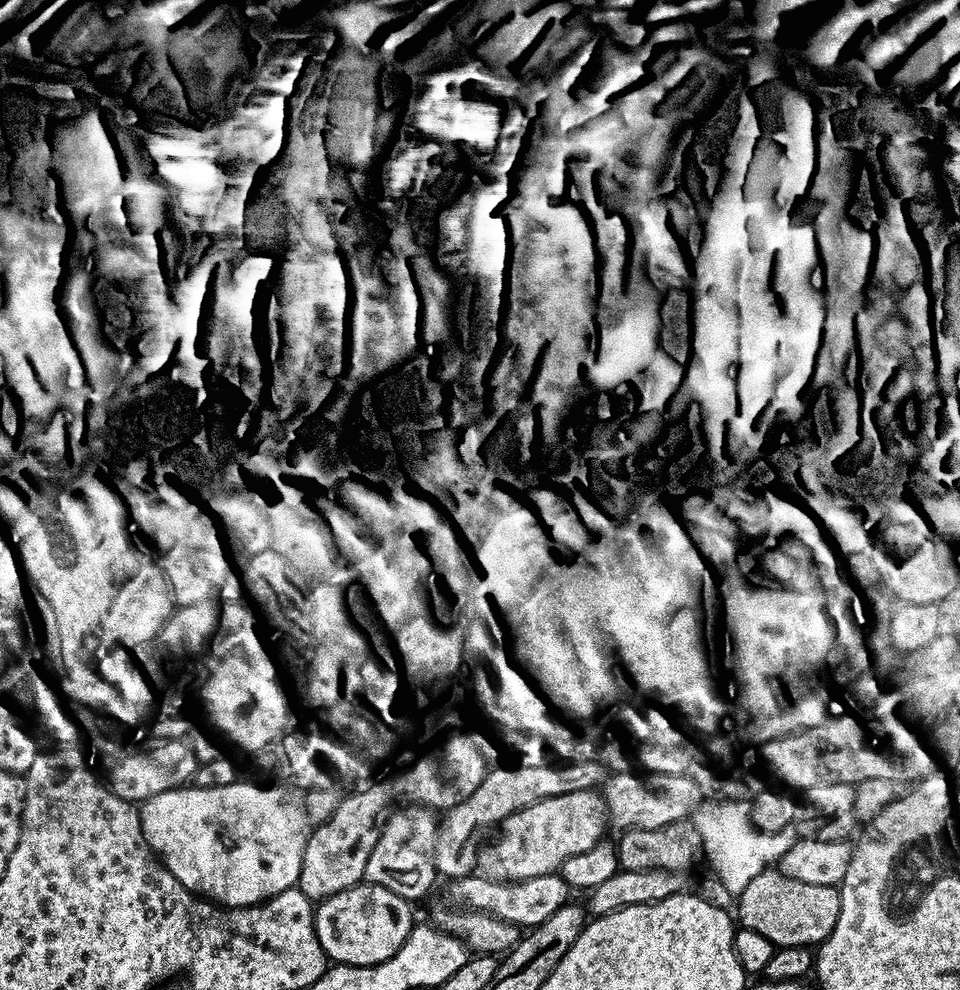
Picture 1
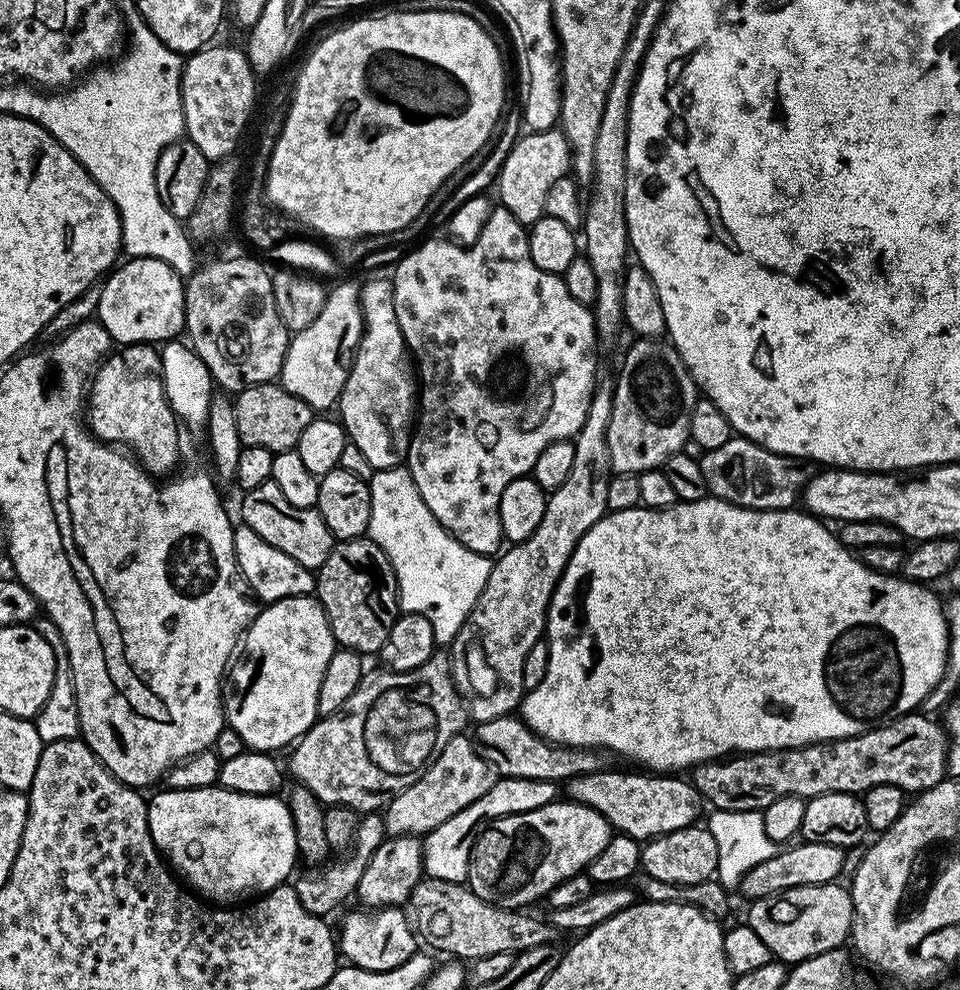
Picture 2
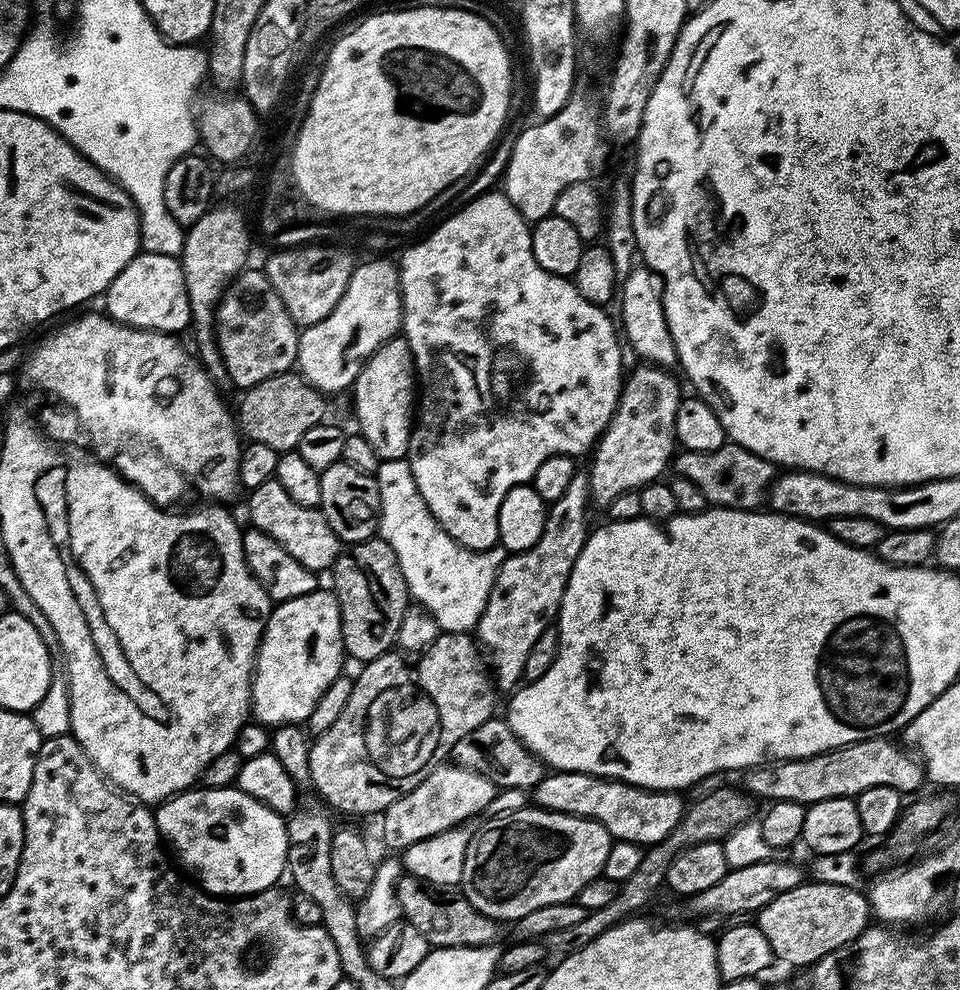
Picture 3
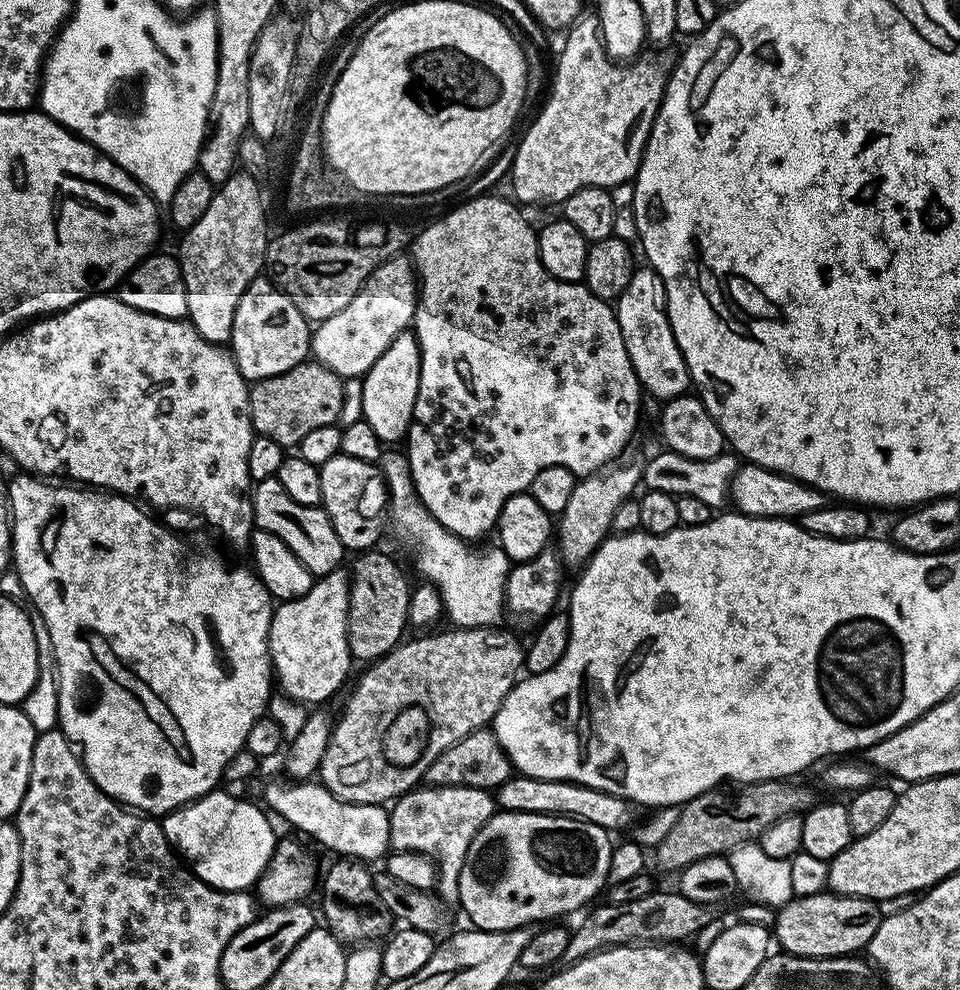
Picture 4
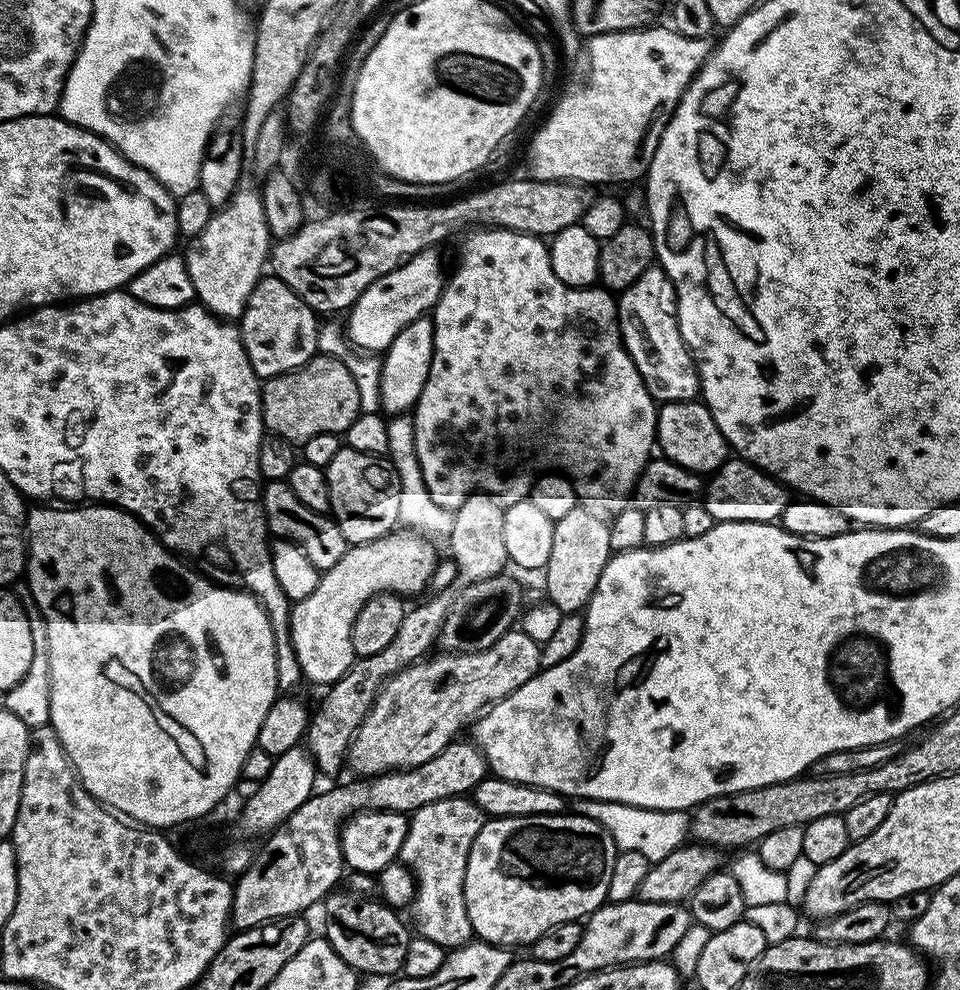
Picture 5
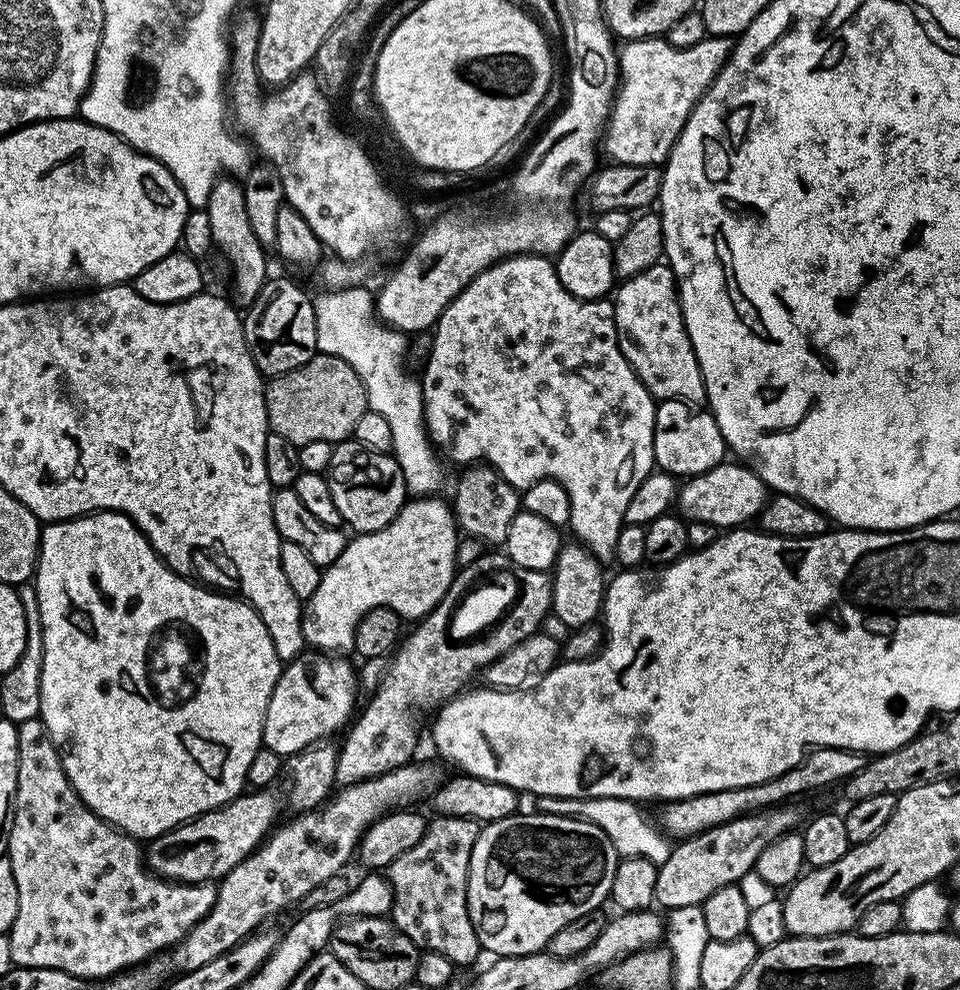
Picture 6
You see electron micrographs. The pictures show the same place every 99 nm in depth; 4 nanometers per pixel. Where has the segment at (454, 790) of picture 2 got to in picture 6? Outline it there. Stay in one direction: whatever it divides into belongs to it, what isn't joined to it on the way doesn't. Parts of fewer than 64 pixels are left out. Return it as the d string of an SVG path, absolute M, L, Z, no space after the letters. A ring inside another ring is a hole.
M437 815L435 819L428 820L428 829L426 834L422 834L422 842L406 850L406 854L398 854L398 858L394 858L394 862L386 869L394 894L390 919L395 928L406 934L406 938L410 938L410 942L414 942L424 952L442 954L450 958L453 966L472 964L482 956L482 949L468 913L468 871L470 854L474 850L474 842L478 842L481 825L470 818L457 816Z

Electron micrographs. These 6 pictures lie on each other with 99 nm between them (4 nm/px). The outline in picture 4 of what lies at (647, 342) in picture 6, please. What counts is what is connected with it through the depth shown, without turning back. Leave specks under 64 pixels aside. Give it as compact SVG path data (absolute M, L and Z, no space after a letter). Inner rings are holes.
M650 266L637 267L630 278L630 286L626 286L614 307L624 345L630 354L636 376L640 379L641 389L647 395L649 392L650 395L657 396L660 402L685 395L690 388L688 367L668 321L660 275Z

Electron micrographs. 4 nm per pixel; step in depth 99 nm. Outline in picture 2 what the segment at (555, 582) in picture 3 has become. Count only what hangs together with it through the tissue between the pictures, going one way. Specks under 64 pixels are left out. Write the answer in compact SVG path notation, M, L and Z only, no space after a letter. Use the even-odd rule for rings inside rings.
M597 379L592 390L590 410L586 410L586 422L582 422L582 430L574 438L574 466L567 476L566 482L558 486L548 496L546 514L542 514L542 522L538 522L538 530L530 534L528 540L511 545L512 548L501 551L492 560L490 578L486 578L486 586L482 586L482 594L478 594L478 602L474 602L474 610L468 616L468 623L458 630L450 645L450 667L452 680L456 683L456 691L460 693L468 710L469 717L476 724L490 722L490 718L498 718L515 713L524 699L525 687L522 682L522 666L526 663L526 654L534 647L534 642L542 639L548 622L548 606L578 542L608 512L606 506L606 486L612 472L612 463L608 457L608 427L612 413L611 379Z

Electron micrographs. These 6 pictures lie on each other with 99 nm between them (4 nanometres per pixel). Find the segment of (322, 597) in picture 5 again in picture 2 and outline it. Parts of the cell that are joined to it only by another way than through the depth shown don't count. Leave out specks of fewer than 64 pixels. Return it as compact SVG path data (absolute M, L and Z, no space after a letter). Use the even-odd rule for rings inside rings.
M315 595L273 600L257 611L254 622L242 637L242 647L231 665L224 696L224 719L227 727L234 729L238 738L242 738L245 749L267 753L276 750L272 748L287 749L295 745L316 723L322 674L326 674L326 666L330 666L330 658L336 651L338 645L330 630L330 622Z

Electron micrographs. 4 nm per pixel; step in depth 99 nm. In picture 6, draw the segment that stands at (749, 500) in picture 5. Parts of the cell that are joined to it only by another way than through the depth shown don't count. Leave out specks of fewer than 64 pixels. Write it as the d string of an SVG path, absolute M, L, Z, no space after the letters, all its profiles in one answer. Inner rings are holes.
M735 463L719 464L683 481L678 492L678 512L685 521L710 522L721 530L735 530L747 525L747 520L755 521L759 517L769 499L769 489L751 468Z

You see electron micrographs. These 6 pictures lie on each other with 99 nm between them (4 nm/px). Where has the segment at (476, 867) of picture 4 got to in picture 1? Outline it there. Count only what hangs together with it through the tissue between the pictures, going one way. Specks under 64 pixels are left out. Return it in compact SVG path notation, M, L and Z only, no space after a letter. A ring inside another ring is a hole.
M599 791L546 798L505 818L495 833L496 841L485 843L476 857L479 875L487 880L515 882L559 872L567 860L601 843L608 824L610 828L610 816Z

